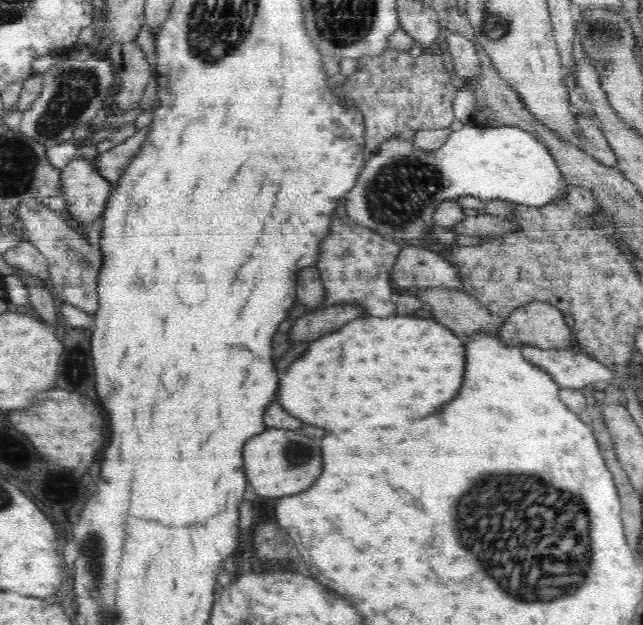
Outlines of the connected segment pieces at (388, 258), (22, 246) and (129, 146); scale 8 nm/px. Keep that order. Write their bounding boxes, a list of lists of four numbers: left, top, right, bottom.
[[288,214,401,319],[3,238,50,287],[92,127,148,186]]

